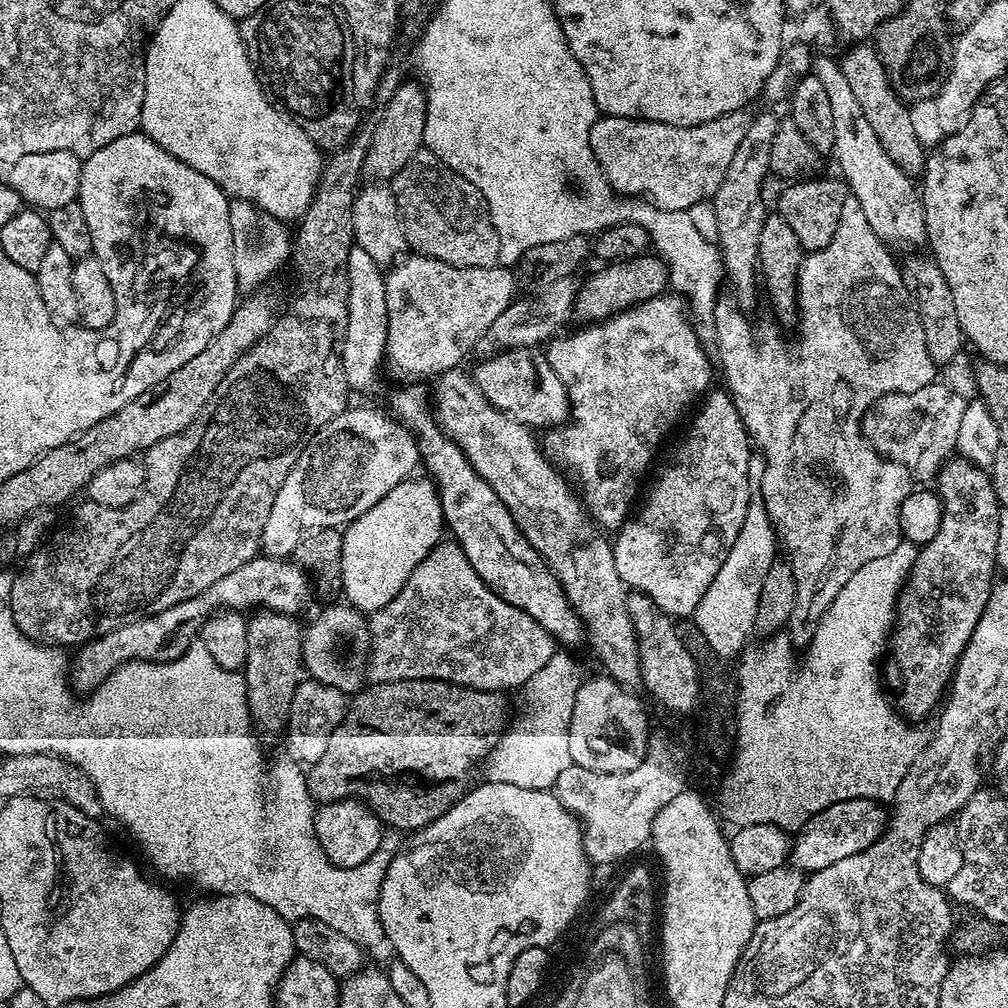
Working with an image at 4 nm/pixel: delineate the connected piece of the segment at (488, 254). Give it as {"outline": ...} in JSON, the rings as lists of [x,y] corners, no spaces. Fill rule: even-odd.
{"outline":[[[417,152],[416,157],[392,177],[390,187],[397,199],[407,247],[413,253],[459,268],[497,267],[500,239],[479,190],[450,170],[434,153]]]}

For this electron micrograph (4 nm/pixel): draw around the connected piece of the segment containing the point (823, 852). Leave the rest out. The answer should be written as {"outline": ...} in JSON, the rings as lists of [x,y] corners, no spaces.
{"outline":[[[850,798],[846,802],[834,802],[826,806],[818,814],[795,833],[792,840],[790,864],[805,874],[818,870],[826,870],[826,866],[834,866],[841,858],[850,858],[850,854],[858,854],[866,850],[884,833],[886,827],[886,812],[879,803],[866,798]]]}

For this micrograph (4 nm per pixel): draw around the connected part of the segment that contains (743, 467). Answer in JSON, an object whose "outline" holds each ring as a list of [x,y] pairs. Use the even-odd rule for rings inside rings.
{"outline":[[[709,391],[703,397],[680,448],[674,449],[672,457],[657,470],[644,505],[635,509],[636,517],[634,512],[631,518],[625,519],[615,533],[616,540],[611,541],[620,581],[632,592],[649,596],[661,612],[673,618],[688,618],[695,613],[702,594],[706,594],[710,582],[714,582],[714,574],[718,574],[730,546],[734,546],[734,538],[738,538],[738,530],[742,530],[742,522],[748,517],[750,437],[732,404],[732,397],[727,391],[719,391]]]}

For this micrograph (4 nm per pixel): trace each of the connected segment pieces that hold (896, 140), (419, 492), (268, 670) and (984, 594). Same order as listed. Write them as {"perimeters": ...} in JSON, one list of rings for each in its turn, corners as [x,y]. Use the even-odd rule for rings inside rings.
{"perimeters":[[[[868,42],[857,43],[844,57],[839,57],[838,63],[846,82],[850,82],[850,90],[854,90],[854,98],[858,98],[862,106],[862,114],[866,114],[866,122],[870,122],[874,134],[878,134],[884,153],[908,176],[919,177],[926,165],[926,148],[920,145],[916,124],[908,117],[909,105],[893,88],[875,47]]],[[[409,478],[394,486],[366,514],[343,529],[340,586],[343,599],[357,612],[371,614],[382,610],[406,586],[421,559],[441,543],[443,536],[440,535],[445,535],[446,525],[435,483],[428,478],[416,479]]],[[[260,610],[253,616],[256,617],[247,621],[246,662],[242,669],[244,696],[248,699],[248,715],[251,723],[261,733],[283,733],[288,723],[294,690],[302,679],[302,624],[296,621],[295,615],[287,612]]],[[[971,462],[952,463],[942,465],[934,480],[935,491],[942,502],[942,526],[938,526],[938,534],[917,551],[914,566],[900,589],[900,597],[895,600],[890,649],[896,672],[900,675],[900,693],[894,704],[900,715],[912,722],[920,722],[916,720],[923,716],[931,717],[941,707],[948,685],[952,683],[952,673],[974,634],[974,626],[978,626],[978,618],[982,618],[986,610],[986,602],[997,579],[995,576],[998,576],[996,551],[1002,505],[996,497],[991,475]]]]}

